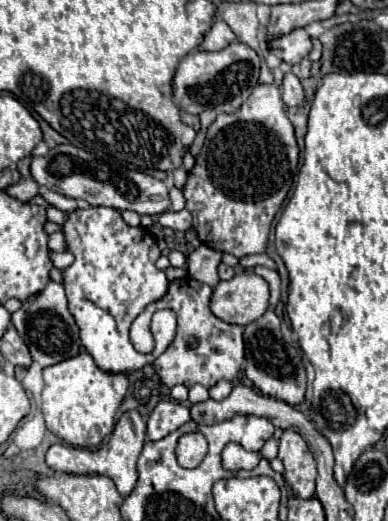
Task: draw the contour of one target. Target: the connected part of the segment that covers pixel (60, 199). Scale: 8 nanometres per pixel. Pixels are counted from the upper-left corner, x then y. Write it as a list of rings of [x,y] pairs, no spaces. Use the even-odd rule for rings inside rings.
[[[42,189],[42,197],[44,197],[50,205],[54,205],[56,209],[66,211],[66,213],[70,213],[70,211],[74,211],[74,209],[80,207],[80,203],[78,203],[76,199],[70,199],[70,197],[66,197],[66,195],[60,195],[60,193],[54,193],[54,191],[48,191],[48,189]]]

